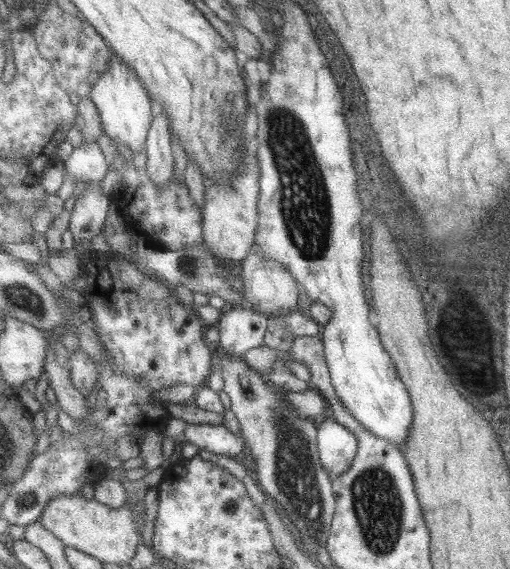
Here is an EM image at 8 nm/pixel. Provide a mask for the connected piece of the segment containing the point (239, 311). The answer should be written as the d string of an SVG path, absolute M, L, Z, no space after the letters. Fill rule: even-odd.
M245 306L226 308L218 328L221 339L217 351L242 357L245 352L264 345L271 316L256 313Z

